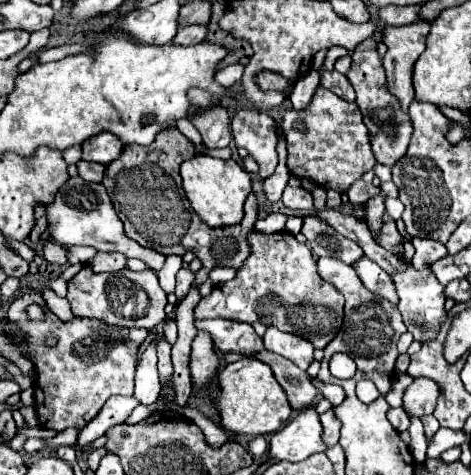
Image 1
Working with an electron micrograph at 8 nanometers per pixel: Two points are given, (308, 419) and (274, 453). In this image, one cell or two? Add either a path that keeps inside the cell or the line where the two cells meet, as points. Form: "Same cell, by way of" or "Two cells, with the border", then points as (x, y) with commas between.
Same cell, by way of (295, 437)

